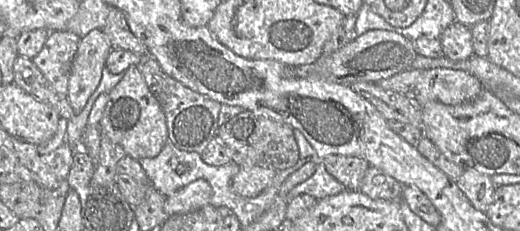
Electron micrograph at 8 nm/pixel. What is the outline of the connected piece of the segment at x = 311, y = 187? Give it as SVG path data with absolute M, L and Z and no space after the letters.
M318 161L314 174L306 181L296 185L287 194L288 203L301 194L309 194L317 200L339 194L346 190L345 186L329 174L322 163Z

